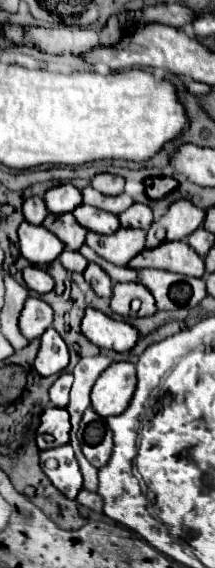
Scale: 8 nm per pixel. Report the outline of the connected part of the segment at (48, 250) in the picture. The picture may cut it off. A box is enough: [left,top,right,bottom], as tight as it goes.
[18,221,64,263]

